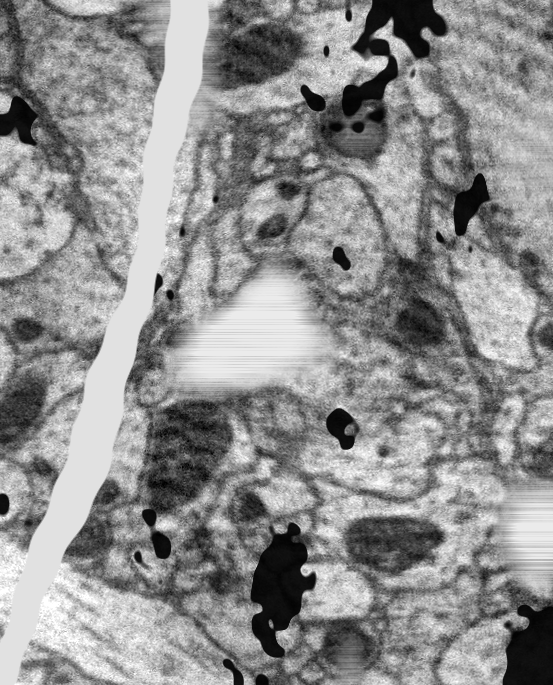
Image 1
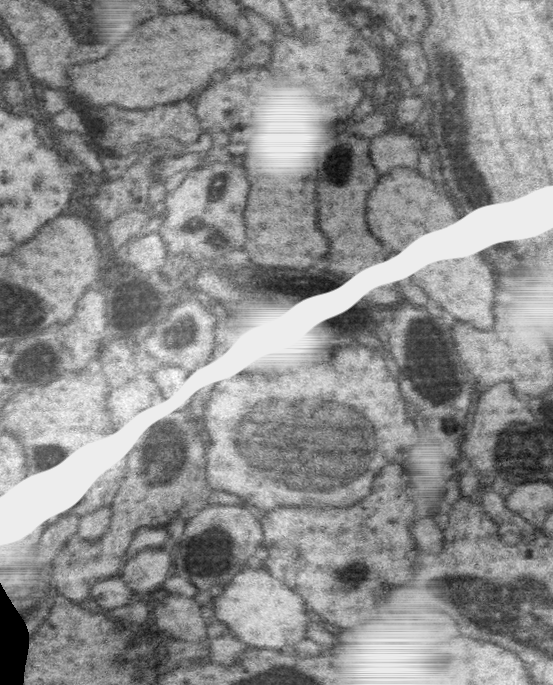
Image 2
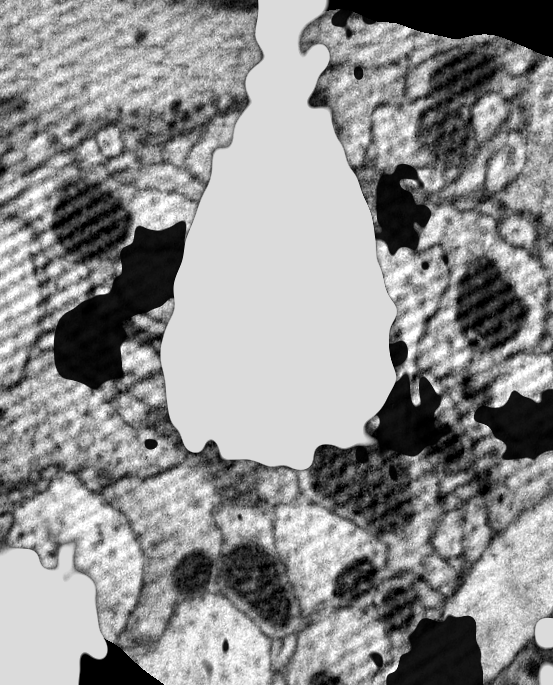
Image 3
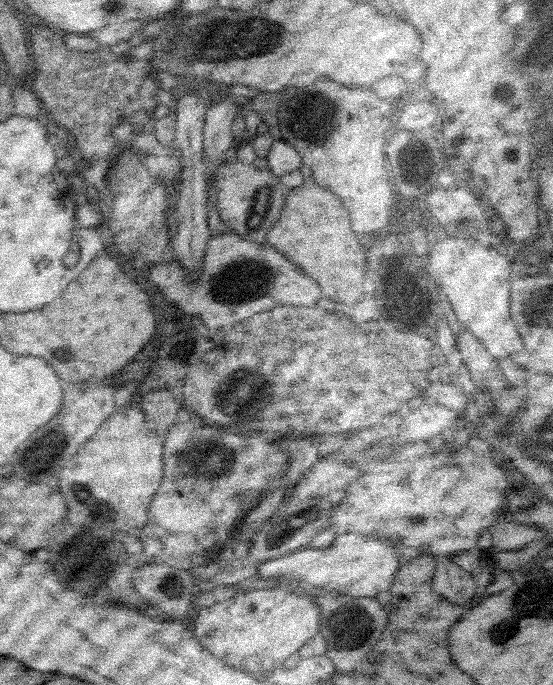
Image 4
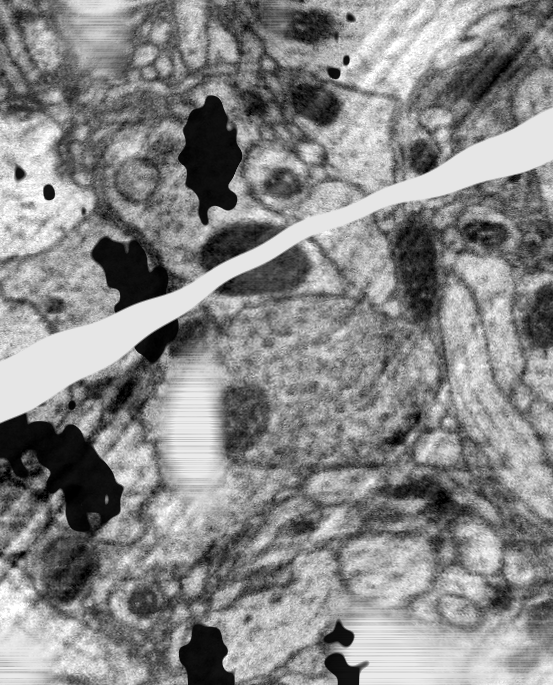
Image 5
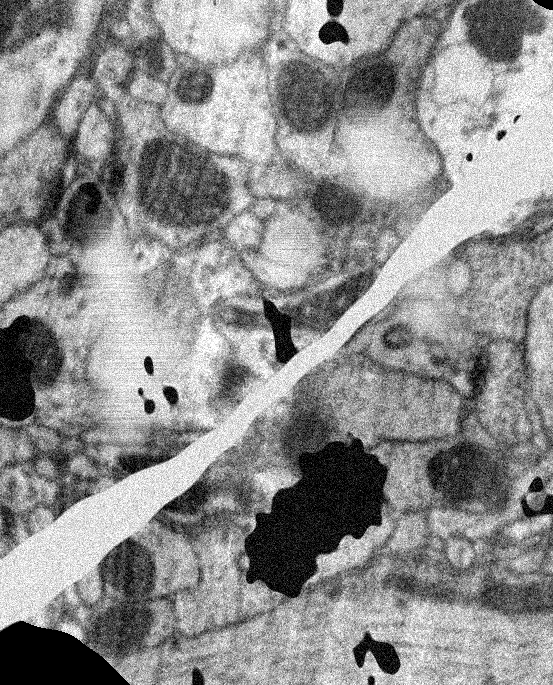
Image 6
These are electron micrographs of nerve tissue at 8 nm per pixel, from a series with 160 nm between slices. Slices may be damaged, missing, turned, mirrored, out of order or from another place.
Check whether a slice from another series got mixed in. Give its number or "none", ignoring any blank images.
none

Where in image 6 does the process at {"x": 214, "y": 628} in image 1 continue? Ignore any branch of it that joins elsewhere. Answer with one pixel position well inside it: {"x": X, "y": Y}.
{"x": 27, "y": 180}

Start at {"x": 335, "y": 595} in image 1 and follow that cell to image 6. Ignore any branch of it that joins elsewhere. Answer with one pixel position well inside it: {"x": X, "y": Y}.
{"x": 14, "y": 260}

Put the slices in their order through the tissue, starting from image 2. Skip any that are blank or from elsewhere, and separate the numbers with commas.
2, 6, 3, 1, 4, 5

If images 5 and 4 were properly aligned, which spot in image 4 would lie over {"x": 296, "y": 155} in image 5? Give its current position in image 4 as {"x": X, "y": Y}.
{"x": 286, "y": 172}

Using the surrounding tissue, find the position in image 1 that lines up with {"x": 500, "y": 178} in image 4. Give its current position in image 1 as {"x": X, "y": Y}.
{"x": 532, "y": 209}

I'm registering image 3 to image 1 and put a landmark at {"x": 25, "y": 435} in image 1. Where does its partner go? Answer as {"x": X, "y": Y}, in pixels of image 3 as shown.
{"x": 302, "y": 591}

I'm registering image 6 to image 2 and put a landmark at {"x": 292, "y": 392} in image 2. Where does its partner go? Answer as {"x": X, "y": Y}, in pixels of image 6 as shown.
{"x": 215, "y": 323}

